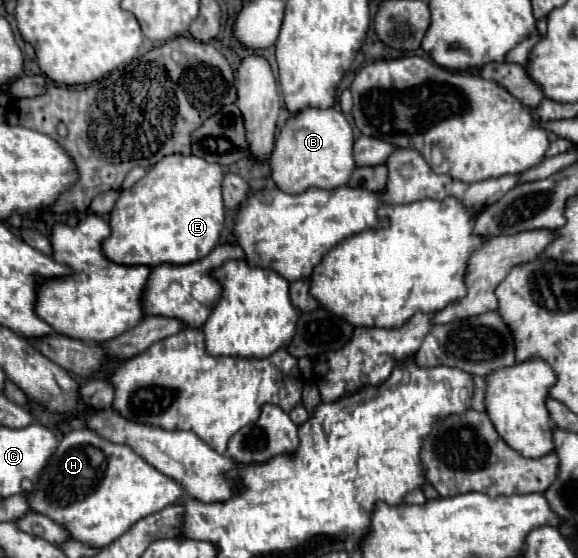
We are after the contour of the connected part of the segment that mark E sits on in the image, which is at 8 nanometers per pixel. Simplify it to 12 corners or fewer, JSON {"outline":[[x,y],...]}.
{"outline":[[163,157],[121,193],[105,255],[185,265],[217,245],[223,167]]}

